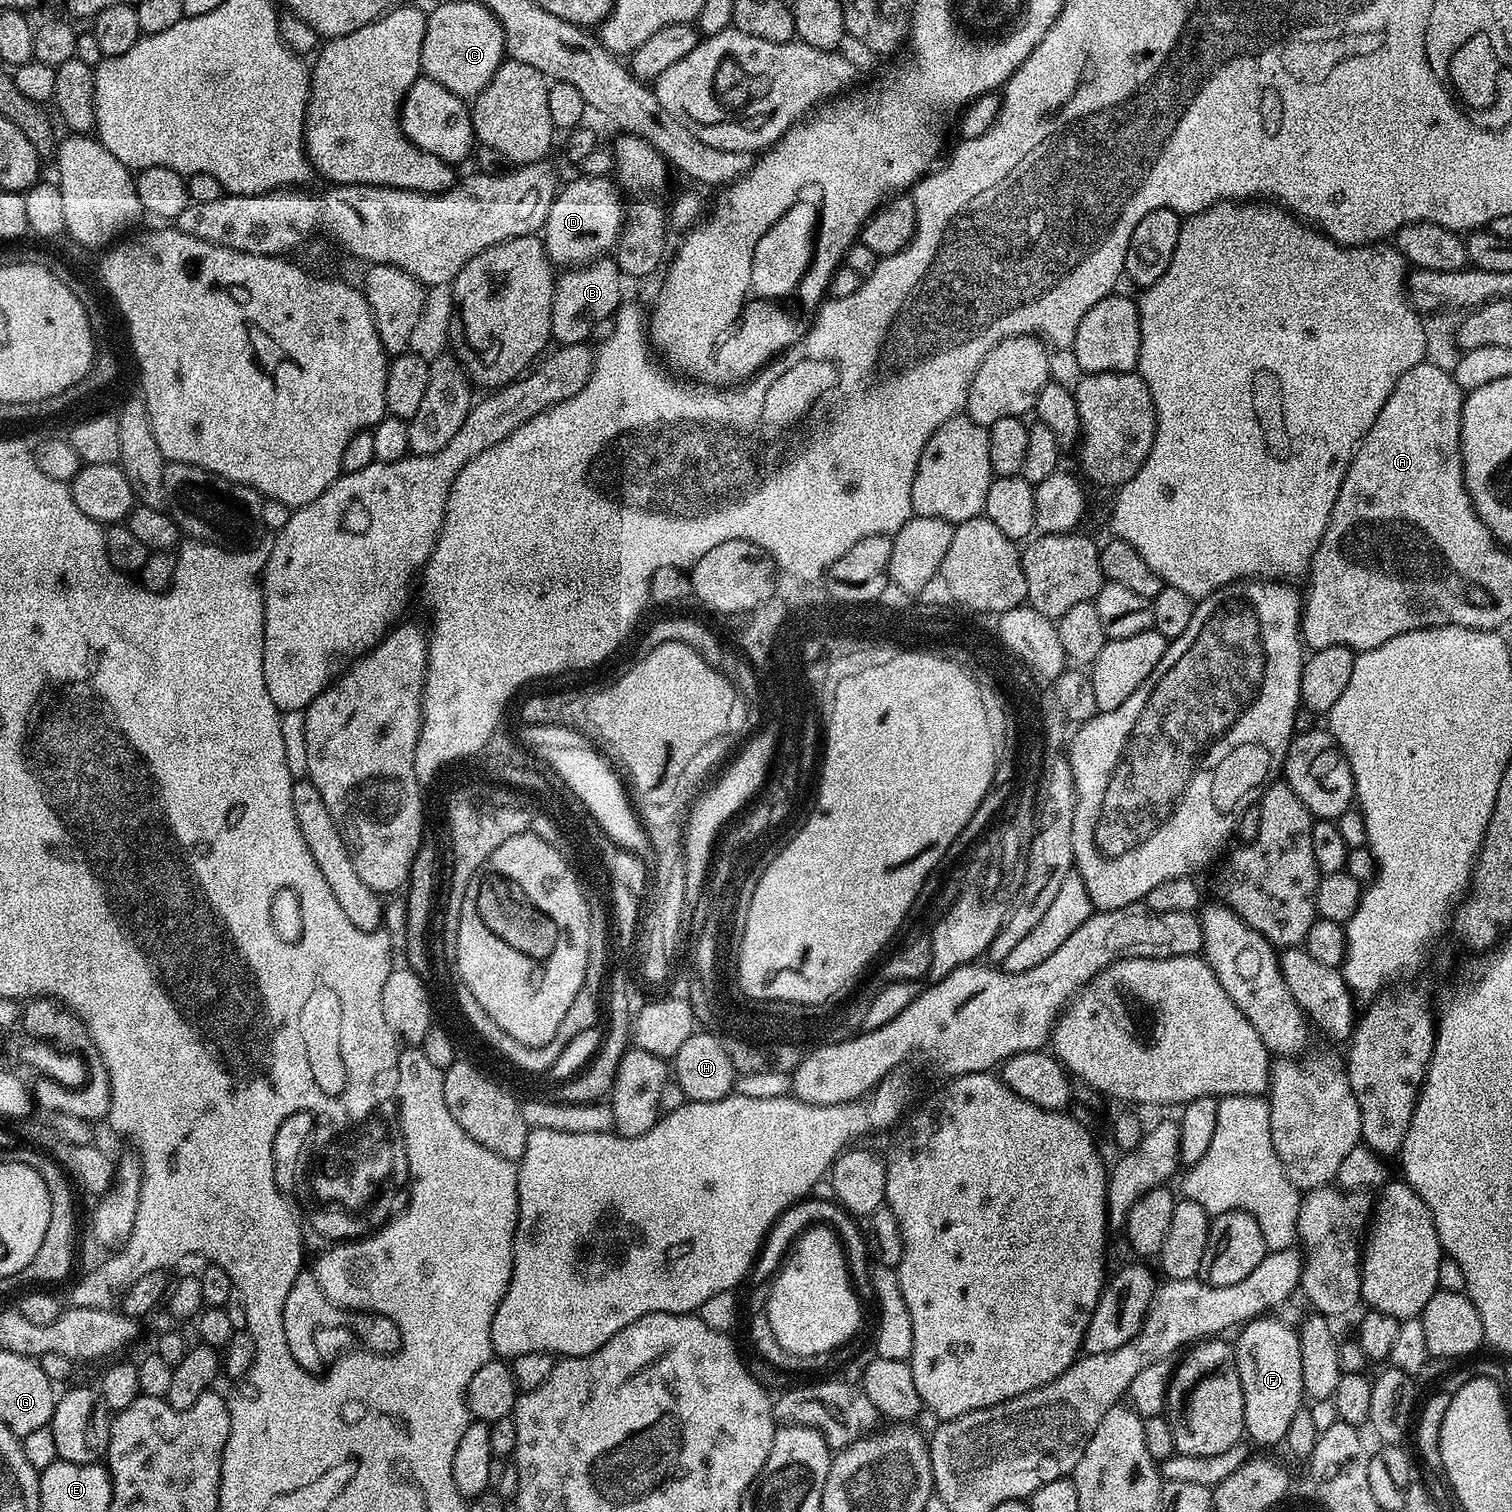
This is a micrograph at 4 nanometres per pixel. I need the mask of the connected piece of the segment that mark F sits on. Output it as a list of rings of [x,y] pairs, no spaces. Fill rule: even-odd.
[[[1265,1314],[1248,1321],[1239,1329],[1240,1337],[1234,1340],[1238,1382],[1242,1382],[1242,1398],[1244,1399],[1244,1430],[1247,1439],[1253,1445],[1254,1443],[1279,1445],[1283,1442],[1294,1414],[1298,1414],[1298,1410],[1306,1400],[1302,1386],[1302,1352],[1297,1331],[1286,1321],[1275,1320],[1272,1316],[1275,1315]]]

